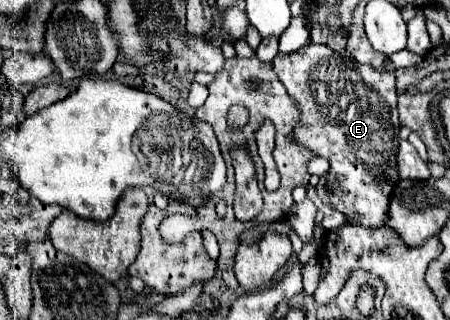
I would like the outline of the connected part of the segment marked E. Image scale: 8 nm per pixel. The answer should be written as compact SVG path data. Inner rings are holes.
M305 45L293 53L279 53L273 59L273 65L291 65L291 73L279 73L281 83L289 95L297 101L299 125L293 129L293 139L299 145L305 145L315 155L329 161L327 171L327 197L333 209L345 215L349 225L381 229L387 225L389 201L395 185L399 183L397 171L397 151L399 151L399 111L397 111L397 89L395 89L395 71L391 69L373 69L355 61L347 53L337 53L327 45Z

